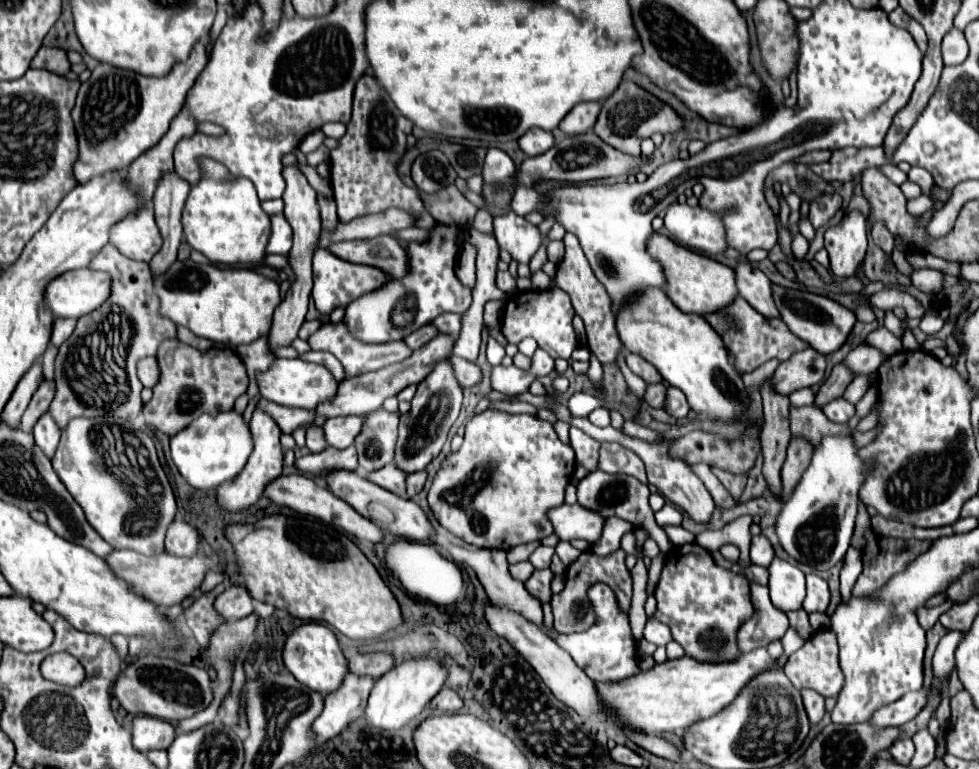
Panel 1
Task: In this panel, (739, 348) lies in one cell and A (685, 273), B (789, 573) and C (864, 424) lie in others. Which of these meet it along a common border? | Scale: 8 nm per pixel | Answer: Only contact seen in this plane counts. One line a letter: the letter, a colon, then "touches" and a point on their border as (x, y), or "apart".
A: touches (721, 307)
B: apart
C: apart

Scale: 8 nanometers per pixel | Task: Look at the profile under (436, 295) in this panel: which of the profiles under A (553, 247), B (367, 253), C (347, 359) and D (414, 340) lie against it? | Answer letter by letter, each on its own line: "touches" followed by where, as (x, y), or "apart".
A: apart
B: touches (406, 268)
C: touches (367, 341)
D: touches (417, 329)

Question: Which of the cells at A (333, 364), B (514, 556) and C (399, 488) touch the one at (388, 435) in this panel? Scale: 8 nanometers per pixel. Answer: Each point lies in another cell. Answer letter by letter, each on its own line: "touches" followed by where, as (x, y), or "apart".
A: apart
B: apart
C: touches (381, 468)

